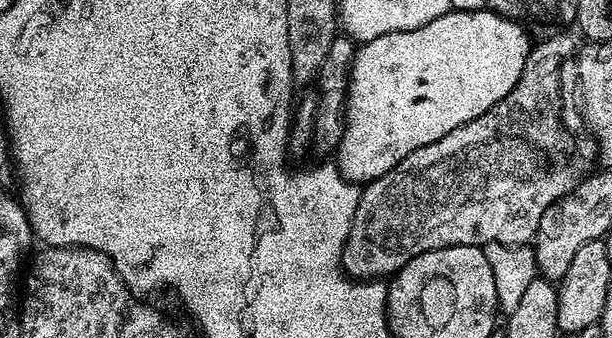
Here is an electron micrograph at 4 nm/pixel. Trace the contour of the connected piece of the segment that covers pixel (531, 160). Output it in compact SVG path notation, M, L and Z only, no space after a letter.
M554 34L551 38L544 39L539 46L537 43L526 58L524 72L520 76L516 88L512 88L512 92L508 92L508 96L504 96L504 100L496 103L487 114L456 128L452 132L448 132L440 140L436 140L436 144L416 148L416 152L412 152L404 160L400 160L400 164L396 164L396 168L392 168L392 172L380 176L375 182L365 183L364 189L358 196L356 216L344 251L344 269L349 277L355 280L382 280L387 276L392 276L408 260L436 248L448 248L449 246L485 247L490 242L512 247L529 247L534 242L540 218L544 216L544 212L548 212L548 208L555 206L572 189L572 181L570 182L570 138L566 135L565 128L562 127L562 82L558 79L558 73L562 70L562 61L570 53L573 55L579 49L577 46L577 40L570 34Z

